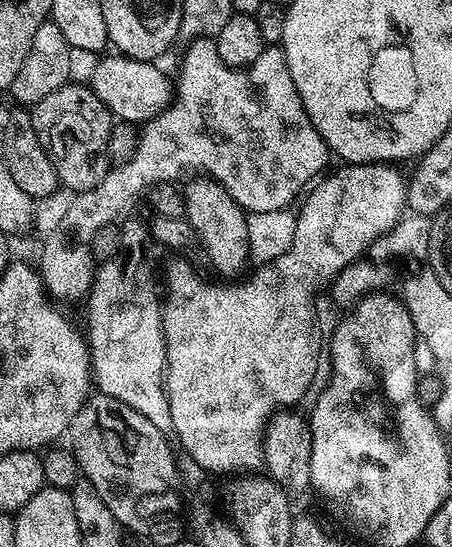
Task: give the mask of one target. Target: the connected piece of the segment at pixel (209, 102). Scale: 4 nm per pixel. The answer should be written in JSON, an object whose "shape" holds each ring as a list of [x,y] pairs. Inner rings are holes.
{"shape":[[[198,38],[189,41],[187,46],[188,51],[180,62],[180,75],[174,78],[171,101],[157,118],[143,123],[134,156],[126,160],[126,164],[112,166],[94,188],[79,191],[73,197],[76,199],[69,204],[68,211],[61,216],[56,231],[45,240],[38,269],[40,277],[44,279],[45,289],[55,299],[83,299],[87,295],[92,287],[94,259],[92,247],[85,240],[91,240],[98,228],[113,225],[123,210],[135,204],[140,193],[141,197],[153,186],[160,186],[164,182],[179,183],[179,178],[187,174],[202,174],[198,176],[216,182],[230,192],[243,210],[257,214],[289,209],[305,193],[309,183],[325,173],[324,165],[330,159],[330,151],[298,96],[298,88],[290,76],[286,56],[279,45],[269,45],[262,56],[258,56],[258,60],[254,60],[247,68],[224,63],[222,56],[218,56],[213,39]]]}

